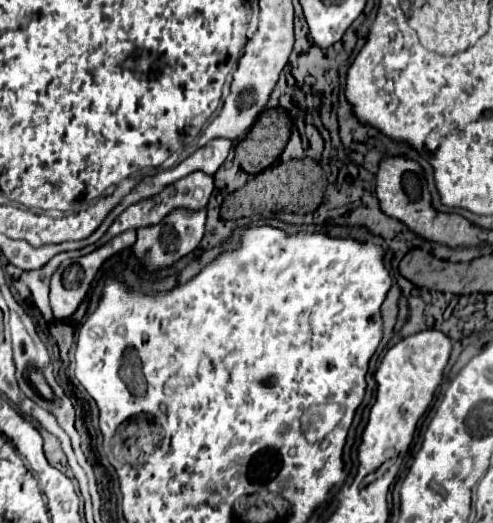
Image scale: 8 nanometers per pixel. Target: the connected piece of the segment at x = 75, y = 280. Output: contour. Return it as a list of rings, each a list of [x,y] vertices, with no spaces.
[[[129,230],[129,234],[121,234],[121,236],[113,238],[103,248],[99,248],[99,250],[87,254],[87,256],[81,256],[81,258],[75,258],[75,260],[65,260],[57,268],[57,272],[53,274],[53,278],[51,278],[51,308],[53,308],[55,320],[65,320],[65,318],[73,316],[75,310],[79,308],[79,304],[83,302],[83,298],[87,296],[87,292],[91,288],[91,282],[95,280],[95,274],[99,272],[99,268],[103,266],[103,262],[109,260],[111,256],[119,254],[121,250],[131,248],[133,244],[135,244],[135,230]]]

